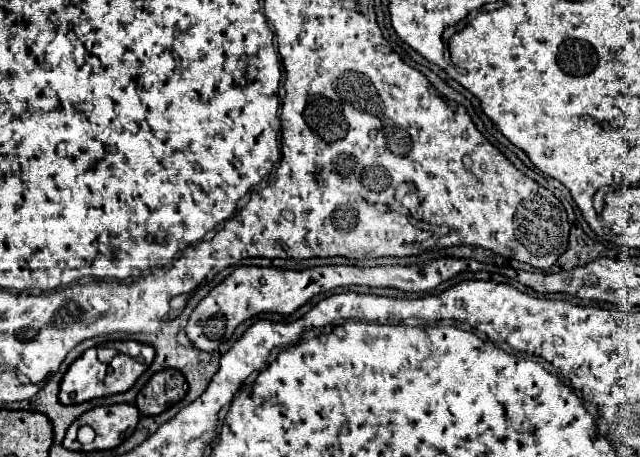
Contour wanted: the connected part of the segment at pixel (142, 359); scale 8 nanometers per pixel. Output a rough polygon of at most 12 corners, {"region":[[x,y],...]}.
{"region":[[109,341],[109,363],[87,349],[61,381],[63,405],[125,393],[155,349]]}

